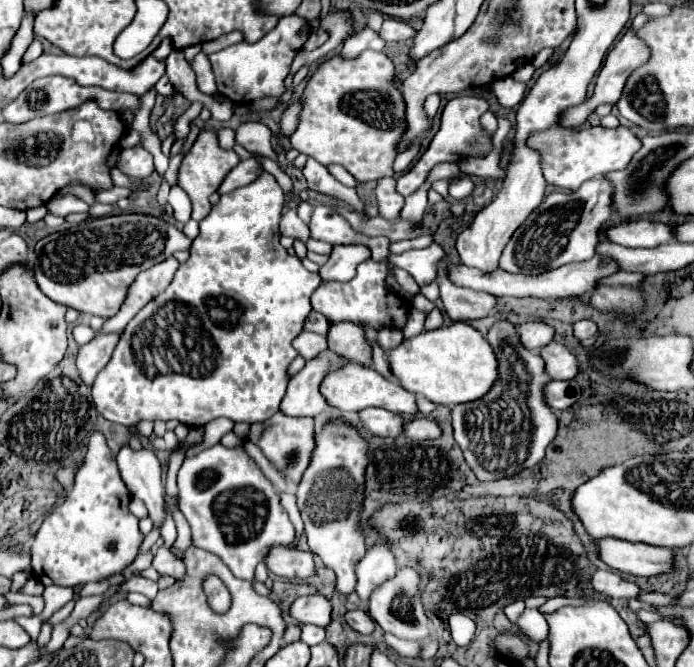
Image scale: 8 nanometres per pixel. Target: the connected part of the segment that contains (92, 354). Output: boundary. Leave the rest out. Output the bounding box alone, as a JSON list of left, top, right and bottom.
[77,334,119,384]

